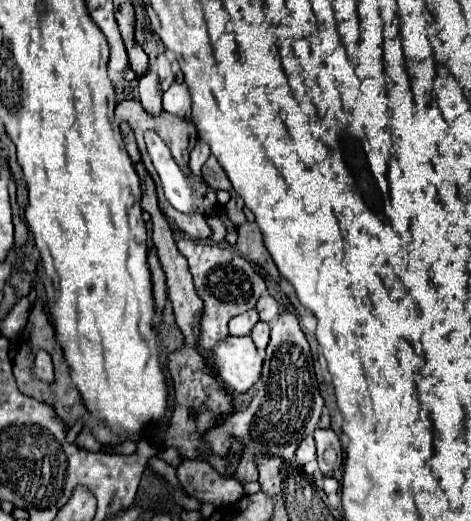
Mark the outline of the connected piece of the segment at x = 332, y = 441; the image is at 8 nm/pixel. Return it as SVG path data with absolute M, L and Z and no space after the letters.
M316 429L314 439L316 439L316 449L318 449L320 471L324 475L328 475L342 465L340 441L332 429Z

